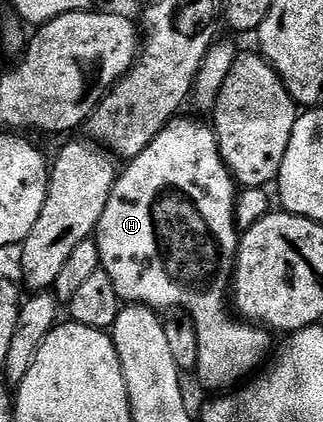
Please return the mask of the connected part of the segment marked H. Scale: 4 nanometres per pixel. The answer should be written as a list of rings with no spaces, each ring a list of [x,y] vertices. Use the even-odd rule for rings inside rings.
[[[183,119],[170,120],[161,130],[161,134],[157,134],[157,138],[153,138],[153,142],[149,142],[149,146],[145,146],[145,150],[141,150],[141,154],[137,154],[135,159],[126,165],[127,169],[124,172],[122,169],[118,173],[113,190],[109,194],[109,202],[105,202],[105,210],[101,213],[101,218],[95,227],[93,239],[96,242],[97,250],[100,251],[101,271],[109,274],[109,278],[113,278],[113,286],[117,290],[120,301],[127,304],[143,304],[147,308],[156,310],[175,308],[171,310],[178,310],[182,315],[191,317],[191,321],[195,323],[197,342],[199,343],[197,375],[199,375],[199,380],[205,387],[212,388],[215,394],[219,394],[224,390],[234,389],[240,382],[246,381],[248,377],[258,373],[264,367],[265,361],[273,352],[273,347],[271,348],[272,333],[266,327],[236,318],[229,307],[229,293],[233,288],[235,256],[239,253],[239,238],[241,235],[235,225],[237,185],[234,176],[227,171],[225,162],[219,153],[219,143],[215,137],[214,127],[210,123],[202,124],[199,120]]]

